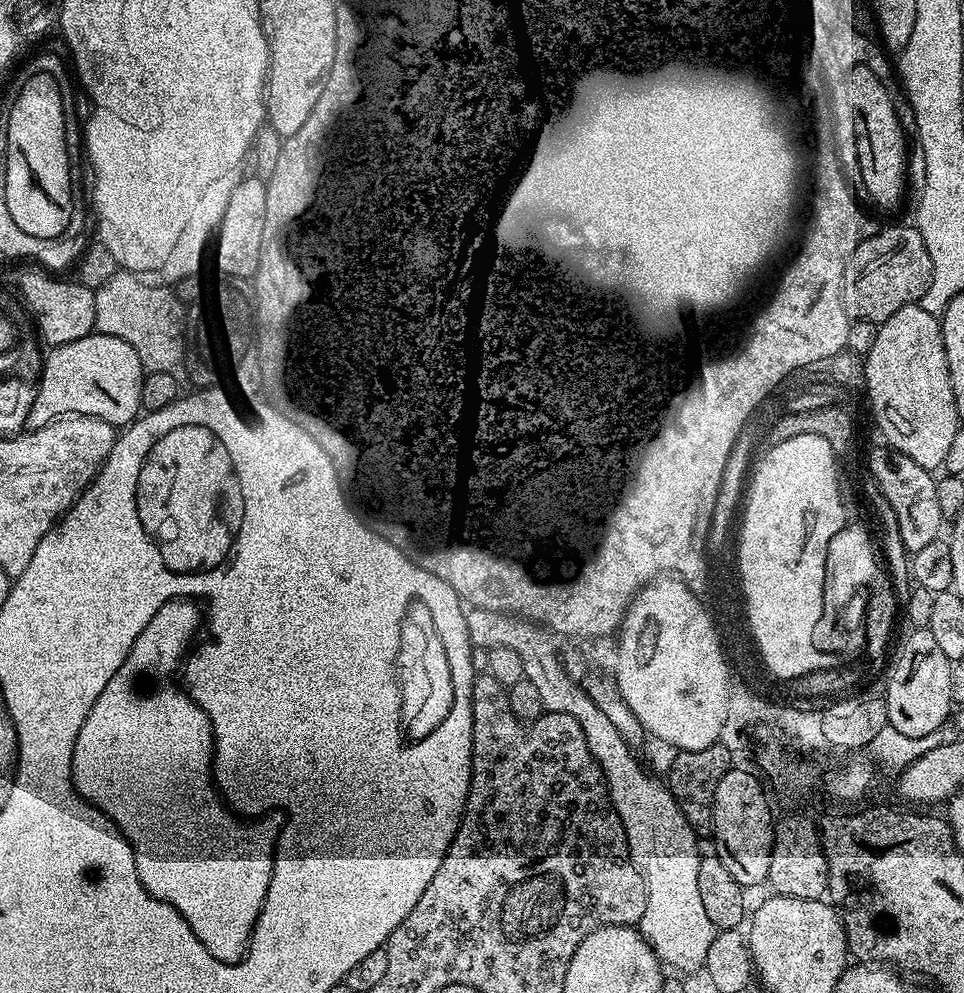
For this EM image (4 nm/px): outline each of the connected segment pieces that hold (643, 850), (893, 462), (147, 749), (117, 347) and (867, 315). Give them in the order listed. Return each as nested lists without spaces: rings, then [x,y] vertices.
[[[589,702],[586,710],[578,714],[578,726],[582,726],[582,734],[586,734],[590,754],[594,754],[600,769],[604,771],[604,781],[608,783],[608,797],[612,799],[614,810],[624,827],[632,861],[644,876],[646,914],[642,914],[638,931],[644,935],[661,965],[668,967],[669,964],[670,967],[681,968],[684,972],[699,973],[706,962],[706,950],[710,950],[710,942],[714,942],[718,930],[712,925],[710,918],[706,918],[702,897],[698,894],[698,866],[702,855],[701,849],[696,849],[698,835],[680,812],[678,802],[673,798],[667,783],[650,774],[641,757],[635,756],[637,753],[634,748],[623,740],[607,715],[602,714],[594,702]]]
[[[893,448],[887,451],[877,449],[866,456],[866,462],[870,474],[868,476],[875,481],[880,498],[885,499],[894,510],[903,551],[911,554],[923,550],[929,542],[941,539],[940,527],[945,527],[946,521],[938,507],[937,477],[929,469],[918,466],[914,458],[906,458],[906,454]]]
[[[188,598],[168,600],[158,610],[158,614],[154,614],[154,618],[150,618],[146,630],[142,630],[142,634],[138,634],[138,642],[134,642],[126,662],[122,662],[118,674],[114,674],[114,678],[110,678],[110,682],[106,682],[106,690],[102,690],[102,694],[98,694],[98,702],[94,702],[90,714],[86,714],[86,722],[82,722],[82,730],[78,730],[78,742],[74,742],[74,754],[72,755],[71,782],[77,794],[88,801],[95,811],[103,812],[108,819],[113,820],[117,830],[130,842],[134,852],[138,878],[142,882],[142,886],[146,886],[149,894],[155,900],[161,900],[174,906],[178,910],[178,914],[182,914],[182,918],[186,918],[190,930],[194,932],[198,942],[202,942],[202,946],[206,946],[206,950],[211,956],[218,958],[223,964],[234,964],[243,960],[245,952],[248,951],[248,942],[252,938],[256,919],[264,905],[272,877],[272,867],[276,861],[276,842],[282,824],[279,819],[277,821],[268,820],[272,818],[256,818],[249,822],[247,819],[237,818],[232,809],[225,805],[221,793],[214,783],[214,737],[210,718],[188,697],[187,691],[177,681],[176,685],[168,677],[171,672],[179,673],[181,671],[182,661],[193,643],[191,640],[195,638],[199,628],[201,631],[202,612],[201,609],[199,612],[195,607],[199,608]]]
[[[97,331],[78,342],[57,344],[43,357],[38,383],[26,415],[29,429],[62,416],[93,416],[113,426],[127,426],[141,415],[142,382],[146,375],[138,354],[122,338]]]
[[[911,223],[896,224],[893,228],[884,228],[873,236],[865,235],[857,248],[853,250],[848,264],[844,265],[844,279],[840,290],[840,303],[852,320],[865,320],[879,325],[890,314],[902,310],[902,306],[919,304],[926,294],[932,277],[930,250],[926,250],[926,242],[922,242],[922,234]]]

